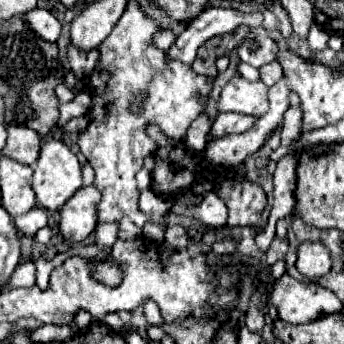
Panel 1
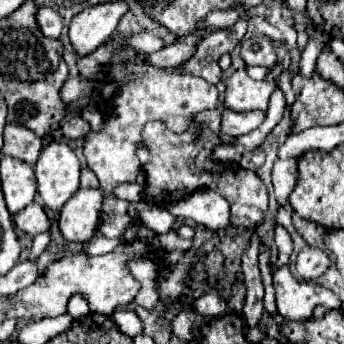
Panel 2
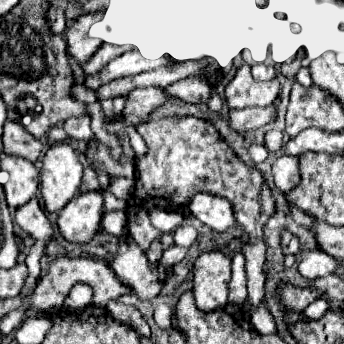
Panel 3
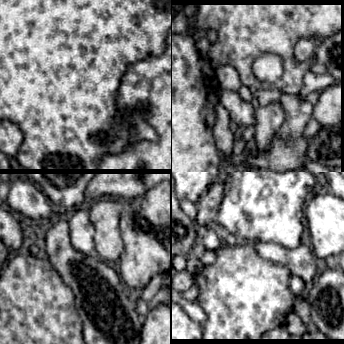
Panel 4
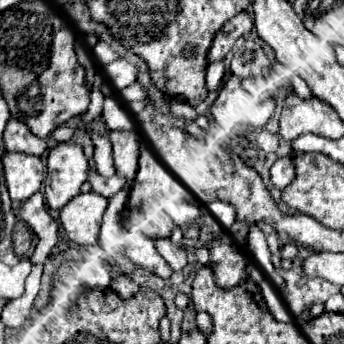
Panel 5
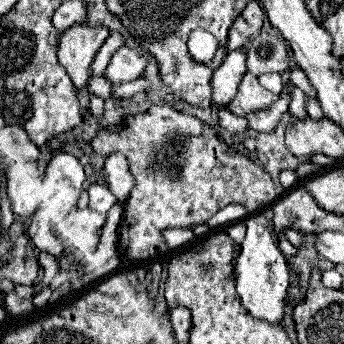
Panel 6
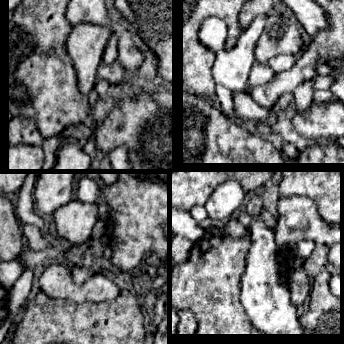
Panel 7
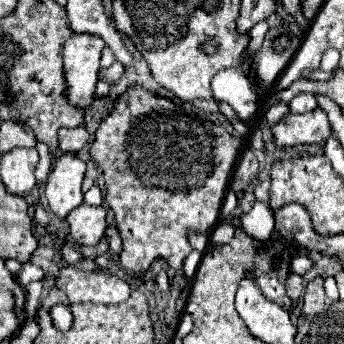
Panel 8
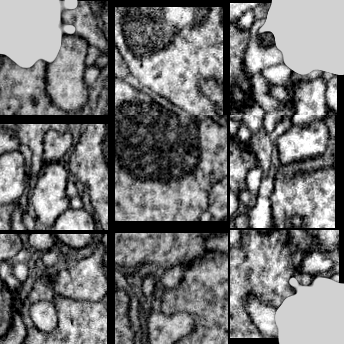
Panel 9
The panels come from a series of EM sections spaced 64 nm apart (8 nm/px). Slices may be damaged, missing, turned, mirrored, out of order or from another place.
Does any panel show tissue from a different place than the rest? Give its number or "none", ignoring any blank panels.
4

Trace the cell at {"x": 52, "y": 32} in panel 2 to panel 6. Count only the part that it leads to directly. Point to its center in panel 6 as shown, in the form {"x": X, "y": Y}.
{"x": 74, "y": 12}

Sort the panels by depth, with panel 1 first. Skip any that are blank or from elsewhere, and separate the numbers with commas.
1, 2, 3, 5, 6, 7, 8, 9

